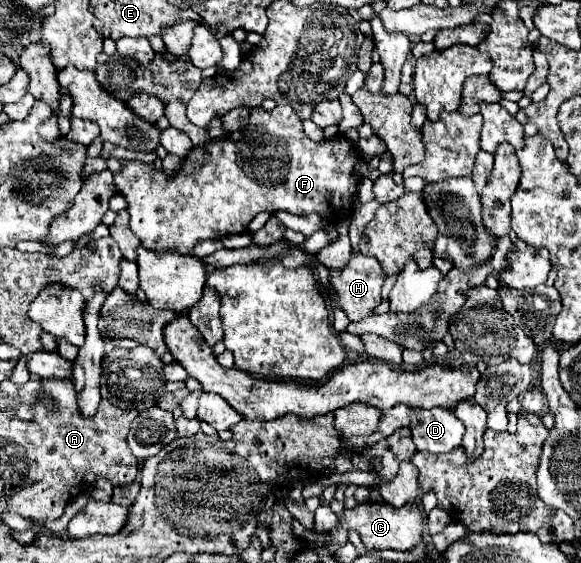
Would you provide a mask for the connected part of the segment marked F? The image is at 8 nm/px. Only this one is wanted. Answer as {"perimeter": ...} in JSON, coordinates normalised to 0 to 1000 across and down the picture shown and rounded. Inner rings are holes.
{"perimeter":[[[475,187],[465,201],[451,190],[434,190],[427,222],[420,229],[406,233],[406,240],[396,240],[389,247],[368,247],[344,261],[330,261],[330,268],[313,282],[313,297],[299,314],[282,311],[282,304],[255,304],[255,290],[244,286],[207,286],[210,300],[196,307],[196,325],[203,343],[213,346],[220,357],[224,403],[241,421],[251,442],[265,442],[269,449],[296,442],[303,449],[324,453],[330,449],[330,439],[348,425],[375,425],[375,417],[389,421],[420,414],[427,407],[427,396],[448,375],[496,375],[506,382],[547,378],[565,393],[582,393],[575,385],[585,385],[592,371],[602,382],[602,371],[609,375],[616,332],[609,304],[620,282],[623,279],[613,258],[606,250],[599,254],[592,240],[589,247],[575,243],[551,254],[530,247],[520,233],[516,208],[509,208],[509,197],[499,187]],[[475,247],[489,247],[492,254],[492,275],[499,282],[496,297],[475,297]]]}

